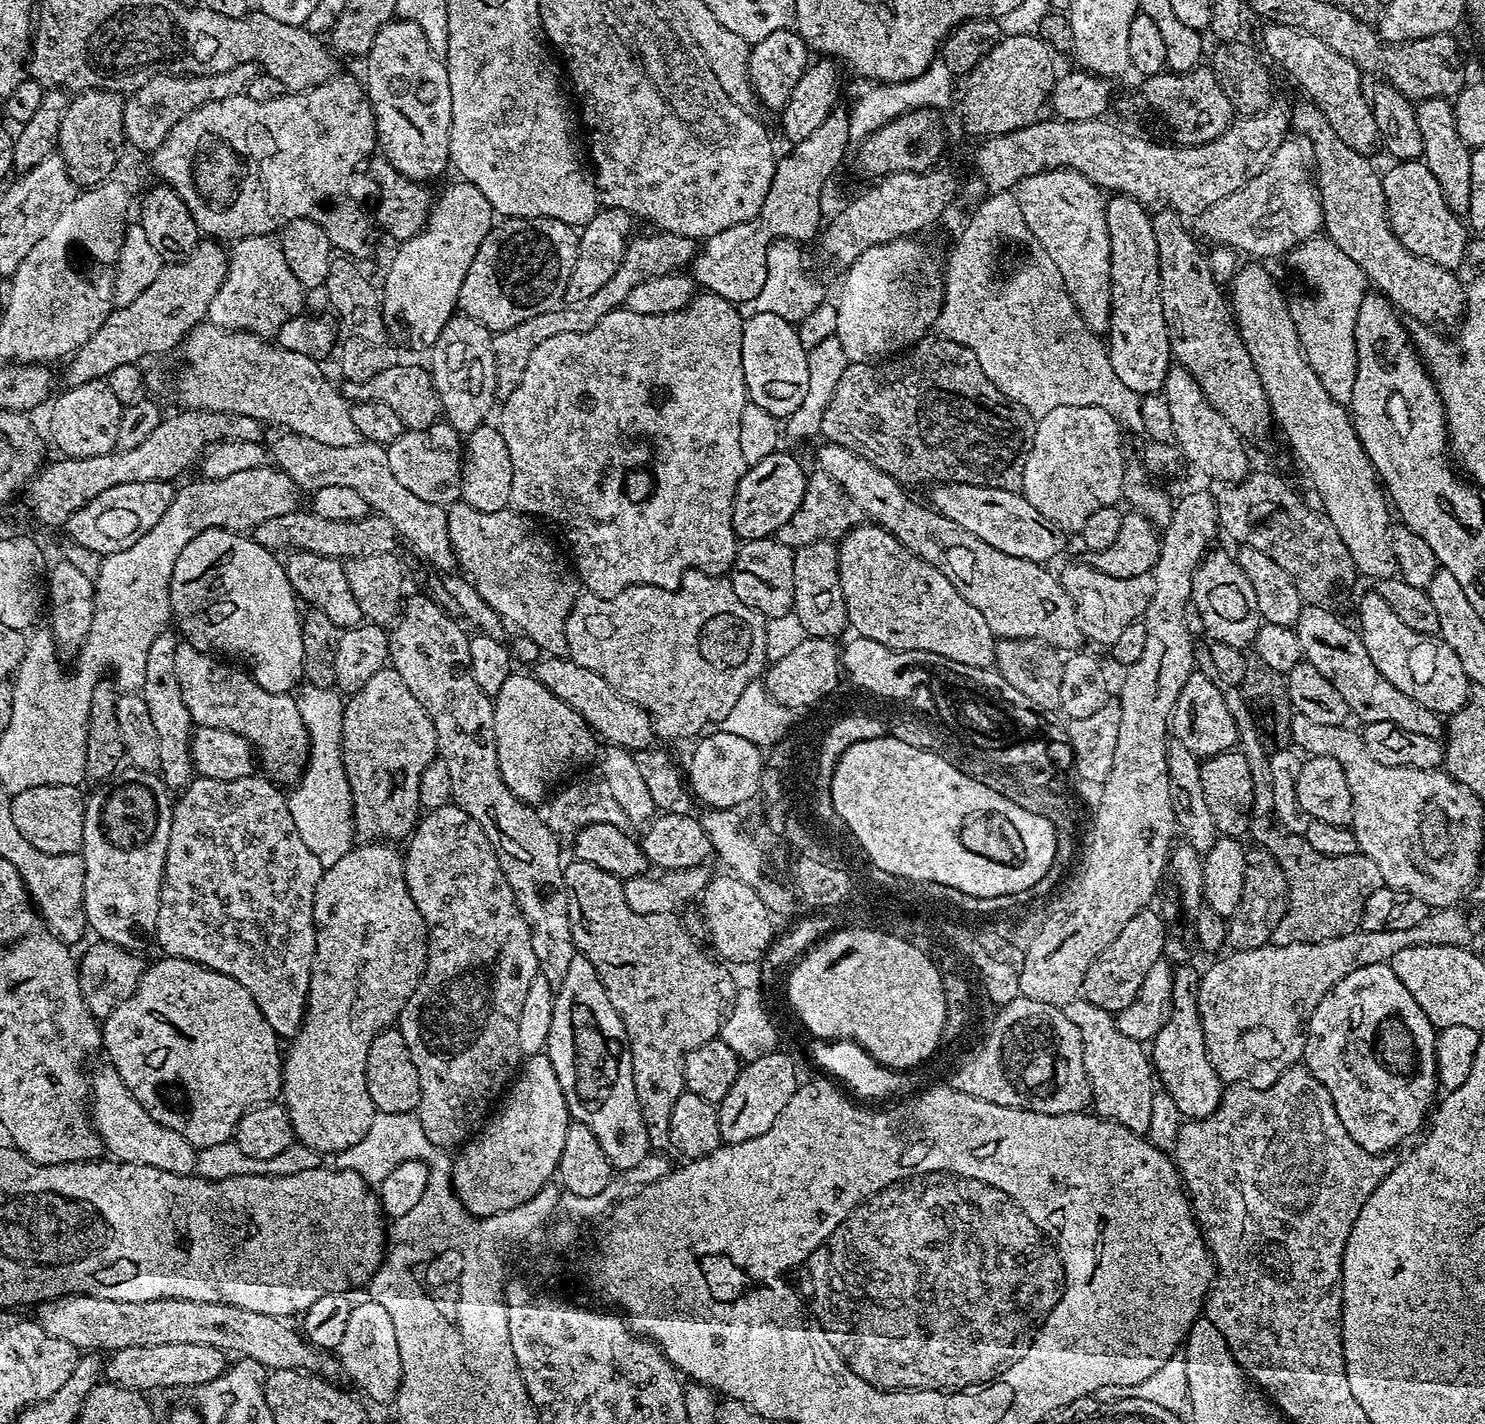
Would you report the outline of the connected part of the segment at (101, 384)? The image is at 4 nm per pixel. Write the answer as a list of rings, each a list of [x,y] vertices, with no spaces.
[[[95,380],[82,386],[64,388],[61,393],[60,397],[57,395],[51,401],[52,409],[48,412],[48,432],[52,435],[57,450],[60,451],[57,453],[64,458],[98,458],[98,454],[110,454],[116,448],[118,422],[122,418],[125,405],[118,402],[118,397],[110,391],[108,383],[104,380]]]

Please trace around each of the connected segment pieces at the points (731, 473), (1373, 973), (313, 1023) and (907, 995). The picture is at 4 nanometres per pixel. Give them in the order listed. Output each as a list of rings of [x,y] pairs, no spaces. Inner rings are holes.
[[[705,290],[693,296],[685,308],[668,314],[640,314],[621,306],[602,317],[593,328],[557,334],[539,343],[530,362],[526,362],[526,370],[517,389],[499,405],[498,427],[502,438],[506,438],[506,450],[510,450],[510,466],[514,474],[514,482],[510,486],[511,507],[533,518],[545,516],[569,528],[571,563],[581,585],[594,595],[614,598],[622,594],[622,590],[639,584],[679,588],[680,579],[688,572],[724,574],[735,564],[738,537],[732,529],[732,515],[738,484],[749,468],[742,456],[742,410],[746,410],[750,401],[742,356],[745,317],[740,316],[739,310],[735,303]]]
[[[1387,963],[1387,964],[1375,964],[1375,965],[1374,965],[1374,966],[1362,966],[1362,967],[1361,967],[1361,968],[1359,968],[1359,969],[1358,969],[1358,970],[1354,970],[1354,971],[1353,971],[1353,972],[1351,972],[1351,973],[1350,973],[1350,974],[1346,974],[1346,978],[1342,978],[1342,979],[1341,979],[1341,980],[1339,980],[1339,982],[1337,982],[1337,984],[1336,984],[1336,985],[1335,985],[1335,986],[1333,986],[1333,987],[1332,987],[1332,989],[1330,989],[1330,991],[1328,991],[1328,992],[1327,992],[1327,994],[1325,994],[1325,995],[1324,995],[1324,997],[1323,997],[1323,998],[1322,998],[1322,1002],[1318,1002],[1318,1006],[1317,1006],[1317,1007],[1316,1007],[1316,1010],[1315,1010],[1315,1012],[1314,1012],[1314,1014],[1313,1014],[1313,1015],[1312,1015],[1312,1017],[1311,1017],[1311,1019],[1309,1019],[1309,1020],[1308,1020],[1308,1042],[1307,1042],[1307,1044],[1305,1044],[1305,1046],[1304,1046],[1304,1054],[1305,1054],[1305,1057],[1306,1057],[1306,1067],[1307,1067],[1307,1069],[1308,1069],[1308,1071],[1309,1071],[1309,1072],[1312,1072],[1312,1073],[1313,1073],[1313,1074],[1314,1074],[1314,1078],[1318,1078],[1318,1080],[1319,1080],[1319,1081],[1320,1081],[1320,1082],[1322,1082],[1322,1083],[1323,1083],[1323,1084],[1324,1084],[1324,1085],[1325,1085],[1325,1086],[1326,1086],[1326,1088],[1327,1088],[1327,1090],[1328,1090],[1328,1092],[1329,1092],[1329,1093],[1331,1093],[1331,1095],[1332,1095],[1332,1102],[1333,1102],[1333,1107],[1334,1107],[1334,1110],[1335,1110],[1335,1113],[1336,1113],[1336,1114],[1337,1114],[1337,1115],[1338,1115],[1338,1120],[1339,1120],[1339,1123],[1342,1123],[1342,1124],[1344,1124],[1344,1125],[1345,1125],[1345,1126],[1346,1126],[1346,1128],[1347,1128],[1347,1130],[1348,1130],[1348,1133],[1349,1133],[1349,1134],[1350,1134],[1350,1136],[1351,1136],[1351,1137],[1352,1137],[1352,1138],[1354,1138],[1354,1140],[1355,1140],[1355,1141],[1356,1141],[1356,1142],[1358,1142],[1358,1144],[1359,1144],[1359,1145],[1360,1145],[1360,1146],[1362,1146],[1362,1147],[1363,1147],[1363,1148],[1365,1148],[1365,1150],[1367,1150],[1367,1151],[1368,1151],[1368,1152],[1375,1152],[1375,1153],[1377,1153],[1377,1154],[1388,1154],[1388,1153],[1391,1153],[1391,1152],[1392,1152],[1392,1151],[1393,1151],[1393,1150],[1396,1150],[1396,1149],[1392,1149],[1392,1148],[1396,1148],[1396,1147],[1398,1147],[1398,1146],[1399,1146],[1399,1144],[1400,1144],[1400,1143],[1402,1143],[1402,1142],[1403,1142],[1403,1140],[1408,1140],[1408,1139],[1410,1139],[1410,1138],[1411,1138],[1411,1136],[1412,1136],[1412,1135],[1414,1135],[1414,1134],[1415,1134],[1415,1132],[1416,1132],[1416,1131],[1418,1131],[1418,1130],[1419,1130],[1419,1128],[1420,1128],[1420,1127],[1422,1127],[1422,1128],[1421,1128],[1421,1129],[1423,1129],[1423,1128],[1424,1128],[1424,1127],[1425,1127],[1425,1124],[1426,1124],[1426,1121],[1427,1121],[1427,1120],[1428,1120],[1428,1119],[1429,1119],[1429,1116],[1430,1116],[1430,1113],[1431,1113],[1431,1112],[1432,1112],[1432,1111],[1433,1111],[1433,1108],[1432,1108],[1432,1103],[1434,1103],[1434,1101],[1435,1101],[1435,1100],[1436,1100],[1436,1099],[1437,1099],[1437,1096],[1438,1096],[1438,1092],[1430,1092],[1430,1090],[1438,1090],[1438,1081],[1437,1081],[1437,1074],[1436,1074],[1436,1070],[1430,1070],[1430,1060],[1428,1060],[1428,1058],[1426,1058],[1426,1056],[1428,1056],[1428,1050],[1430,1050],[1430,1040],[1437,1040],[1437,1037],[1438,1037],[1438,1032],[1437,1032],[1437,1029],[1436,1029],[1436,1028],[1435,1028],[1435,1027],[1434,1027],[1434,1025],[1433,1025],[1433,1023],[1432,1023],[1432,1021],[1431,1021],[1431,1020],[1430,1020],[1430,1018],[1429,1018],[1429,1015],[1428,1015],[1428,1014],[1426,1014],[1426,1010],[1424,1010],[1424,1008],[1422,1008],[1422,1007],[1421,1007],[1421,1006],[1420,1006],[1420,1004],[1419,1004],[1419,1002],[1418,1002],[1418,1000],[1417,1000],[1417,999],[1416,999],[1416,998],[1414,998],[1414,996],[1413,996],[1413,994],[1412,994],[1412,992],[1410,992],[1410,990],[1409,990],[1409,989],[1407,989],[1407,988],[1406,988],[1406,986],[1404,986],[1404,985],[1403,985],[1403,982],[1402,982],[1402,978],[1398,978],[1398,974],[1396,974],[1396,973],[1395,973],[1395,972],[1394,972],[1394,970],[1393,970],[1393,969],[1392,969],[1392,965],[1391,965],[1391,963]],[[1402,1042],[1404,1042],[1404,1044],[1406,1044],[1406,1042],[1408,1042],[1408,1044],[1418,1044],[1418,1054],[1420,1054],[1420,1056],[1424,1056],[1424,1058],[1426,1058],[1426,1060],[1424,1060],[1424,1058],[1422,1058],[1422,1066],[1420,1066],[1420,1062],[1418,1062],[1418,1072],[1416,1072],[1416,1076],[1422,1076],[1422,1078],[1418,1078],[1418,1084],[1416,1084],[1416,1086],[1404,1086],[1404,1078],[1400,1078],[1400,1080],[1396,1080],[1396,1078],[1394,1078],[1394,1076],[1390,1076],[1390,1086],[1388,1086],[1388,1060],[1392,1060],[1392,1056],[1394,1056],[1394,1054],[1392,1054],[1392,1052],[1390,1052],[1390,1050],[1394,1050],[1394,1046],[1400,1046],[1400,1044],[1402,1044]]]
[[[388,842],[357,843],[346,854],[346,858],[341,858],[339,862],[334,862],[334,866],[324,869],[318,882],[318,890],[314,894],[312,921],[316,927],[316,949],[312,959],[308,1004],[304,1007],[304,1021],[300,1023],[300,1029],[295,1036],[291,1037],[289,1044],[292,1045],[289,1048],[287,1045],[282,1056],[284,1076],[280,1079],[280,1091],[284,1109],[290,1118],[293,1137],[310,1150],[321,1154],[339,1154],[342,1150],[354,1146],[354,1142],[362,1142],[366,1130],[370,1130],[370,1122],[374,1122],[377,1114],[374,1102],[370,1102],[370,1090],[366,1090],[366,1054],[370,1054],[370,1042],[374,1042],[374,1038],[383,1028],[393,1027],[399,1021],[401,1010],[424,976],[424,963],[428,960],[428,927],[424,925],[422,914],[418,914],[418,906],[414,906],[414,898],[410,898],[410,890],[404,877],[404,857],[392,848],[395,847]]]
[[[842,928],[817,940],[791,965],[787,973],[789,1006],[804,1023],[809,1037],[818,1040],[853,1040],[888,1068],[919,1069],[919,1064],[930,1059],[940,1040],[945,1039],[947,1002],[942,972],[936,969],[937,961],[911,939],[895,936],[881,928]]]

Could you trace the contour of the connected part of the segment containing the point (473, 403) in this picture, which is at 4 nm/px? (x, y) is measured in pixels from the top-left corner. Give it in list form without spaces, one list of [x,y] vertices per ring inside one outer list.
[[[454,314],[448,319],[446,326],[442,326],[442,334],[438,334],[438,338],[432,344],[430,349],[432,380],[436,384],[436,389],[440,395],[443,419],[455,432],[461,434],[472,432],[479,424],[485,423],[489,419],[488,415],[491,412],[493,415],[494,409],[497,407],[496,377],[498,376],[498,366],[496,365],[493,337],[493,332],[482,322],[463,314]]]

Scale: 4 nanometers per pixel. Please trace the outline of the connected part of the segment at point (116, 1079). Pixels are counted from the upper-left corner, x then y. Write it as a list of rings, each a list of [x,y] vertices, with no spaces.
[[[103,1066],[90,1080],[90,1088],[94,1099],[90,1104],[92,1127],[100,1136],[103,1151],[111,1159],[121,1164],[141,1164],[154,1166],[160,1172],[169,1172],[179,1176],[191,1176],[195,1170],[197,1149],[193,1148],[182,1134],[174,1134],[174,1130],[164,1128],[130,1094],[122,1078],[111,1066]]]

